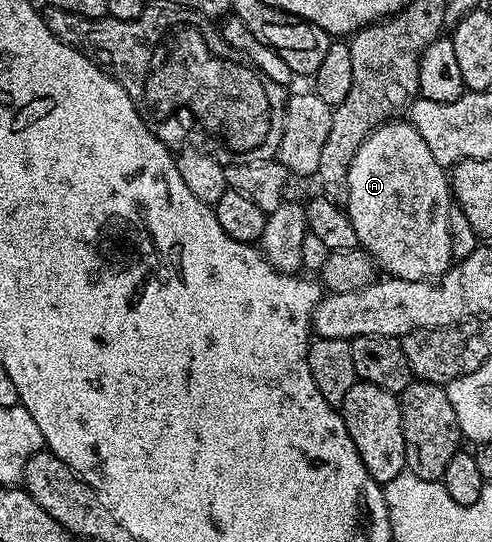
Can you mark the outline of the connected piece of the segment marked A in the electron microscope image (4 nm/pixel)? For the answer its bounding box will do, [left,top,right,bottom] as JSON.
[344,121,452,283]

